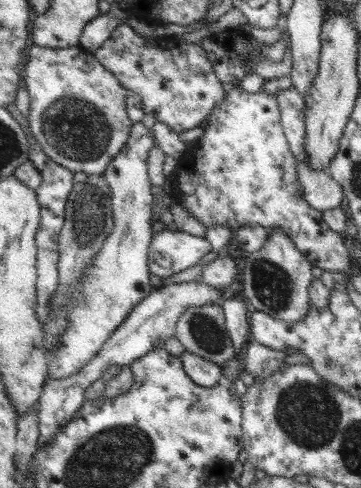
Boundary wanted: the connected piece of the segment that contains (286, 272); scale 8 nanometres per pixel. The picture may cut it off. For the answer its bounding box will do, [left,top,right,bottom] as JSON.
[241,228,314,325]

